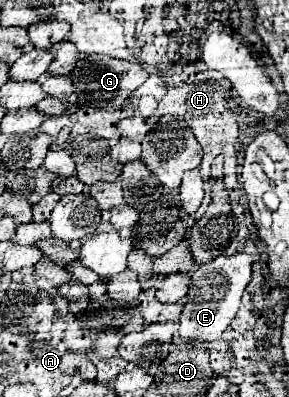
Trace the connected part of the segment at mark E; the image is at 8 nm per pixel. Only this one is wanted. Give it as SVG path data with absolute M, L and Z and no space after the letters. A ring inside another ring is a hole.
M234 253L234 255L220 255L210 263L198 265L192 277L192 285L188 291L188 303L184 305L180 317L180 339L182 341L214 341L218 339L230 321L234 319L244 289L252 279L252 263L254 257L248 253ZM226 287L226 289L220 289ZM232 287L232 289L228 289Z

